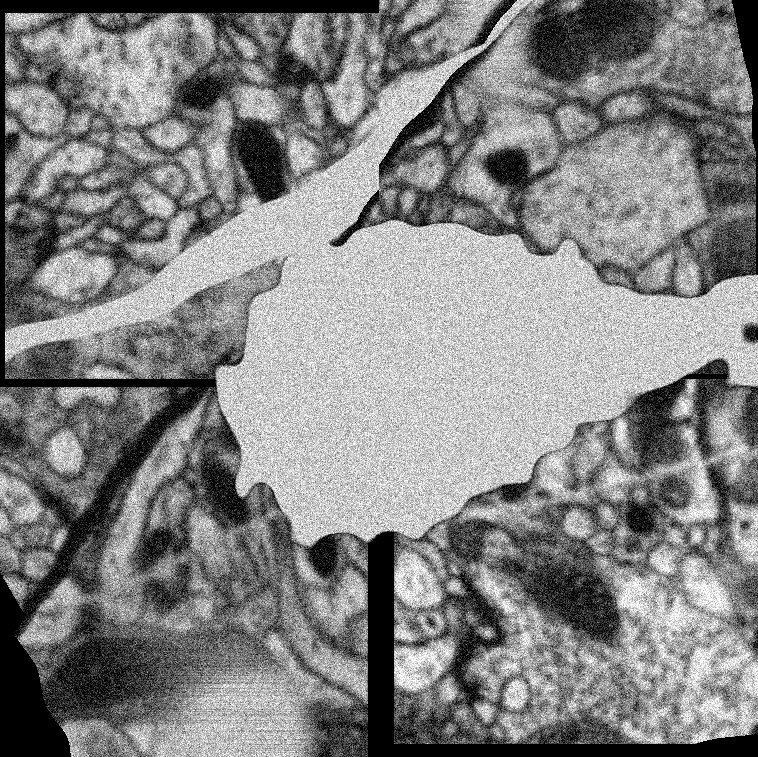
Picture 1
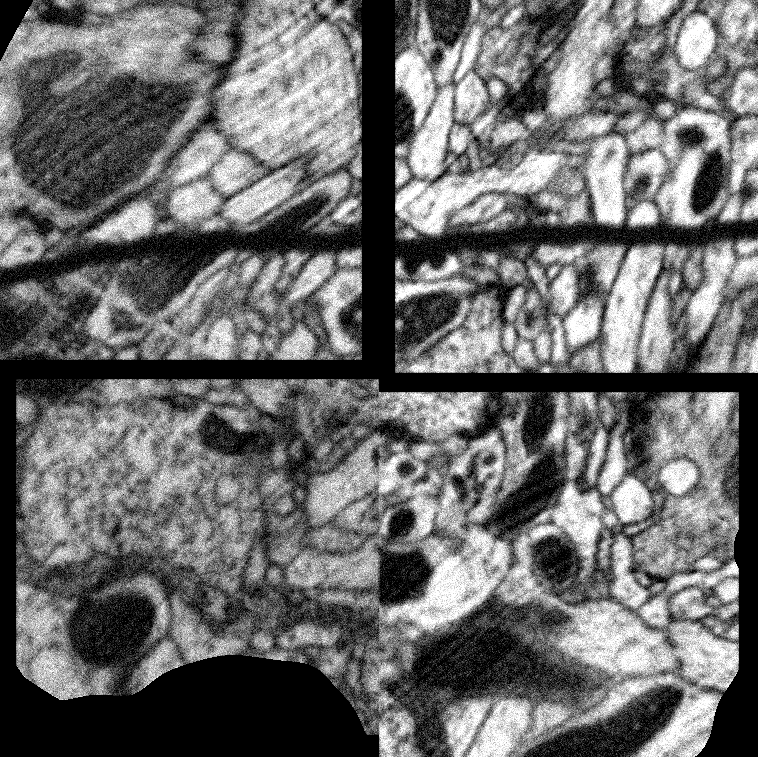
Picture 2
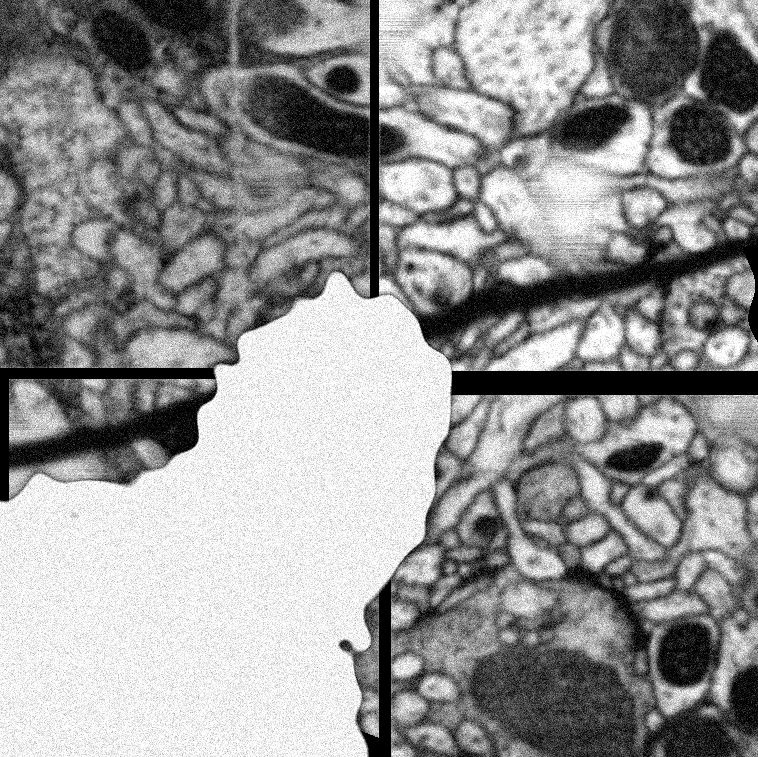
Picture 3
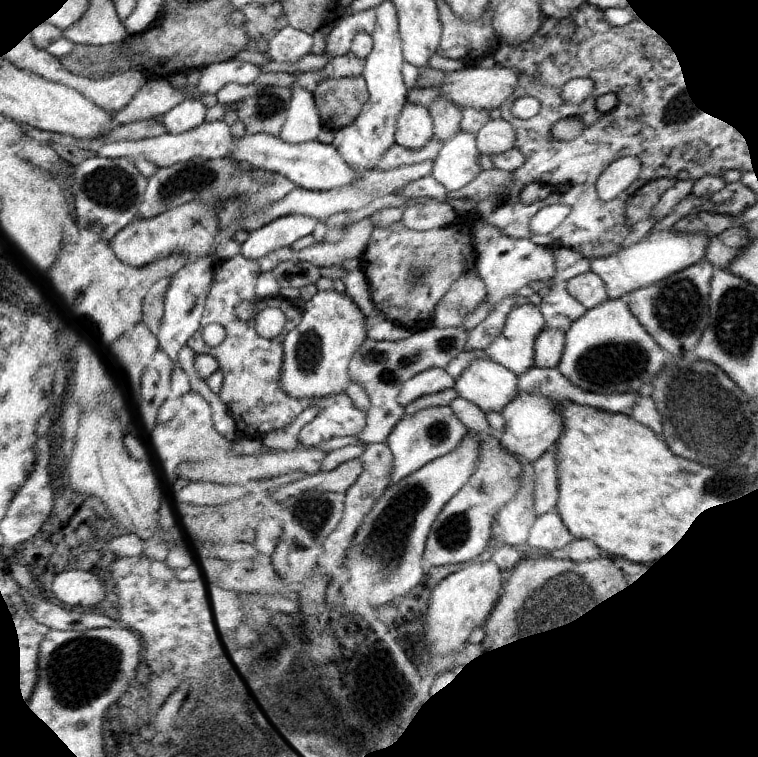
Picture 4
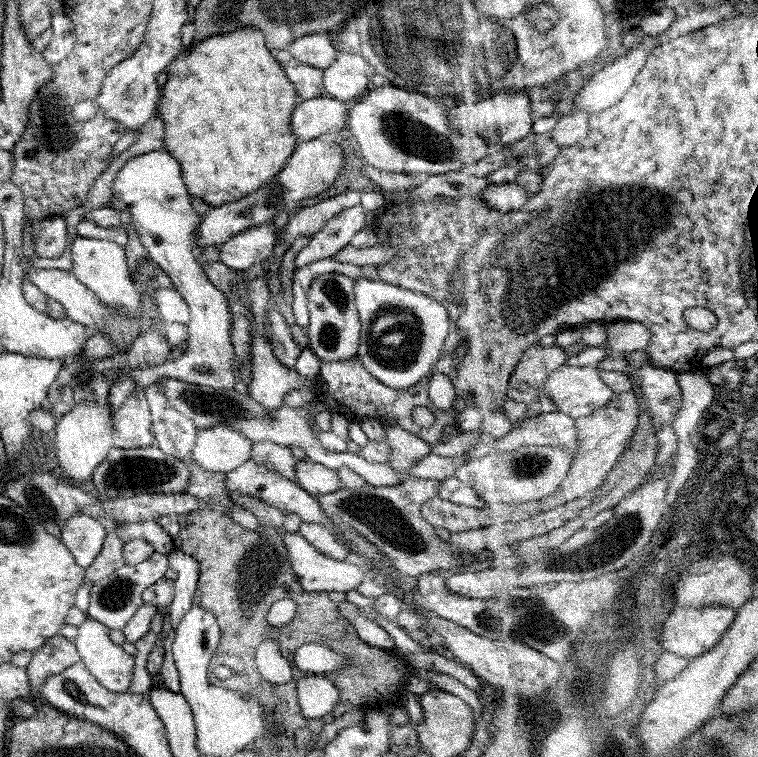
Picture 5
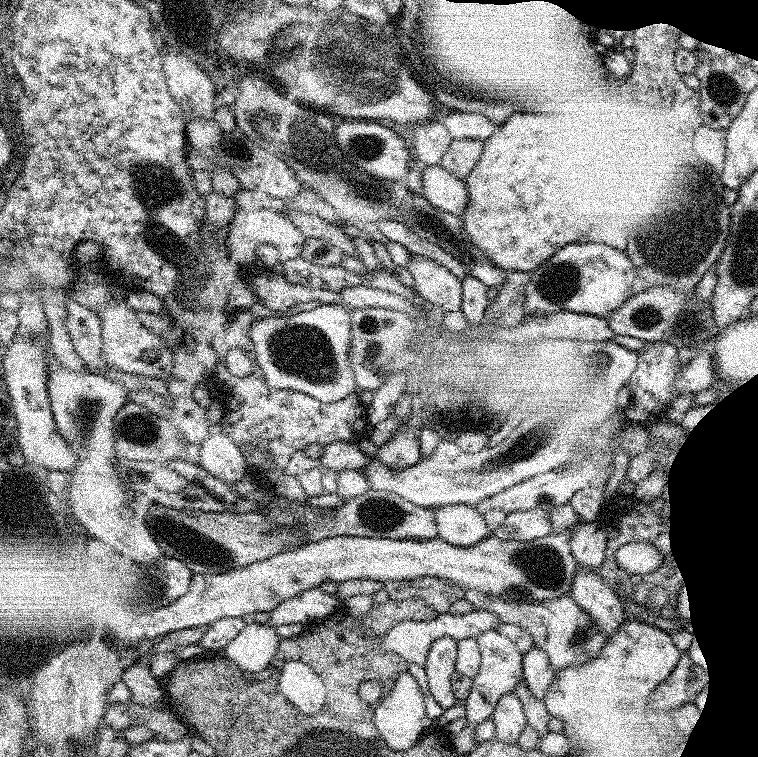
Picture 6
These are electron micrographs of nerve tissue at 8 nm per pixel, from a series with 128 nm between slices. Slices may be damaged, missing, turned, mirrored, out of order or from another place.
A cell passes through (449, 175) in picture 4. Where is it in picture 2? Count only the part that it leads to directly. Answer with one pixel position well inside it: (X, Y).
(427, 205)

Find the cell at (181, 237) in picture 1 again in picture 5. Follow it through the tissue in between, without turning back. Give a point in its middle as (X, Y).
(186, 569)

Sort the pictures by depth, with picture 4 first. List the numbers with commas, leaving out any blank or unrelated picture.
4, 3, 2, 6, 1, 5

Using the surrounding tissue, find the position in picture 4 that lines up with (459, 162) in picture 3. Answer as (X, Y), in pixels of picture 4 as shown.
(475, 420)

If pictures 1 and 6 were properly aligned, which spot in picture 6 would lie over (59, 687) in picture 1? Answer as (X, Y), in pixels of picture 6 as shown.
(3, 676)

